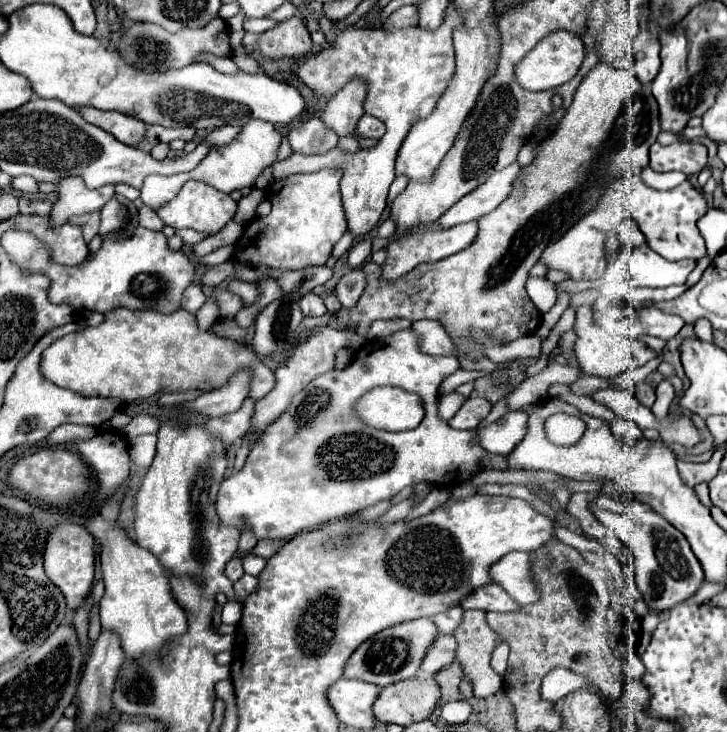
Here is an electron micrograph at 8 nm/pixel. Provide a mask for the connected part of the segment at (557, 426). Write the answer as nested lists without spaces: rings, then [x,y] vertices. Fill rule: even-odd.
[[[565,413],[552,415],[545,423],[548,439],[559,445],[572,445],[576,443],[585,429],[586,425],[581,419]]]

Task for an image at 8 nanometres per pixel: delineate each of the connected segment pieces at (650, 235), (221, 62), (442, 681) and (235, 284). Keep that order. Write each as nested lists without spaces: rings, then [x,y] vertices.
[[[624,175],[624,179],[612,183],[612,187],[604,191],[596,211],[588,213],[582,223],[576,223],[576,227],[572,227],[562,239],[544,249],[540,263],[544,263],[548,269],[564,271],[574,281],[598,277],[606,265],[604,251],[600,251],[604,247],[604,237],[608,231],[616,229],[626,217],[632,217],[640,223],[648,247],[664,259],[700,259],[706,255],[706,243],[696,223],[706,215],[706,211],[706,197],[688,181],[670,191],[654,191],[646,187],[640,177]]]
[[[202,55],[202,59],[200,61],[206,61],[206,63],[210,63],[210,65],[214,65],[218,71],[222,71],[222,73],[238,73],[240,69],[238,69],[238,65],[228,57],[228,59],[212,59],[212,55]]]
[[[454,661],[454,663],[450,663],[448,667],[440,669],[440,671],[436,673],[434,679],[436,679],[436,683],[438,683],[440,689],[442,689],[442,699],[440,699],[438,705],[444,705],[444,703],[448,703],[448,701],[456,701],[456,699],[460,699],[460,695],[458,695],[460,663],[458,663],[458,661]]]
[[[234,279],[234,281],[228,283],[228,291],[240,295],[244,299],[244,307],[252,305],[254,299],[258,297],[258,291],[256,291],[256,287],[252,283],[244,283],[244,281],[238,281],[238,279]]]

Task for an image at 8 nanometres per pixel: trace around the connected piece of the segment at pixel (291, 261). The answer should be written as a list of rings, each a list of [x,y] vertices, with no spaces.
[[[336,169],[298,173],[288,179],[274,181],[266,195],[272,203],[272,211],[266,217],[254,219],[252,231],[244,231],[244,237],[236,242],[236,257],[248,267],[258,263],[276,269],[324,265],[334,245],[348,229],[338,183],[340,171]]]

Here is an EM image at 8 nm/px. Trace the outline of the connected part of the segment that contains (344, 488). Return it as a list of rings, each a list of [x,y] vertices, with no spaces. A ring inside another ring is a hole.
[[[416,321],[412,323],[412,331],[396,331],[384,339],[366,341],[356,351],[354,361],[346,369],[332,369],[312,379],[312,383],[308,383],[300,393],[294,395],[284,415],[270,423],[260,435],[260,439],[254,443],[244,467],[222,481],[216,499],[216,513],[222,525],[236,527],[240,533],[252,529],[256,539],[290,539],[292,535],[298,535],[300,531],[312,531],[312,527],[320,527],[326,521],[358,513],[382,499],[396,495],[406,485],[426,481],[436,485],[451,484],[453,487],[482,471],[486,451],[478,445],[478,435],[475,431],[452,429],[436,413],[440,385],[446,377],[459,369],[460,364],[456,357],[430,357],[424,353],[450,355],[452,341],[440,341],[438,321]],[[412,331],[422,333],[422,353],[418,351],[416,337]],[[374,387],[402,387],[408,393],[420,395],[426,409],[422,423],[416,429],[398,433],[374,429],[362,423],[356,415],[356,403]]]

